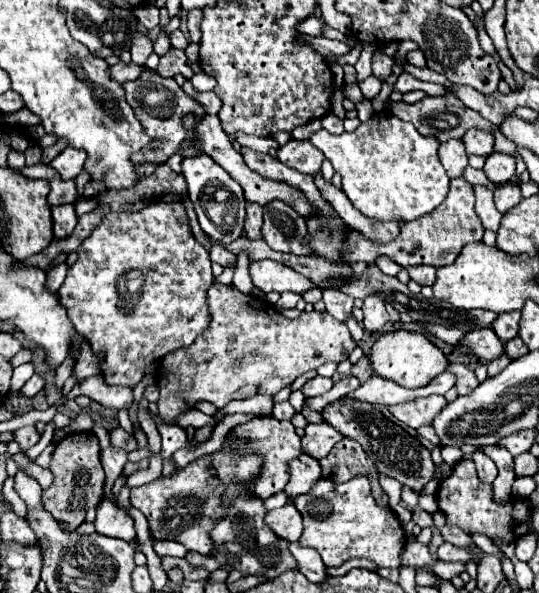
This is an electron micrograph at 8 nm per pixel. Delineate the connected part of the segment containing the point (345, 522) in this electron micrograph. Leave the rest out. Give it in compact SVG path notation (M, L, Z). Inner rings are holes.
M355 476L343 484L321 478L309 494L295 496L291 502L303 518L303 534L299 544L315 548L325 566L341 566L349 558L359 556L373 560L379 568L401 566L401 550L405 544L403 526L389 508L375 504L369 490L369 480L365 480L365 476Z

